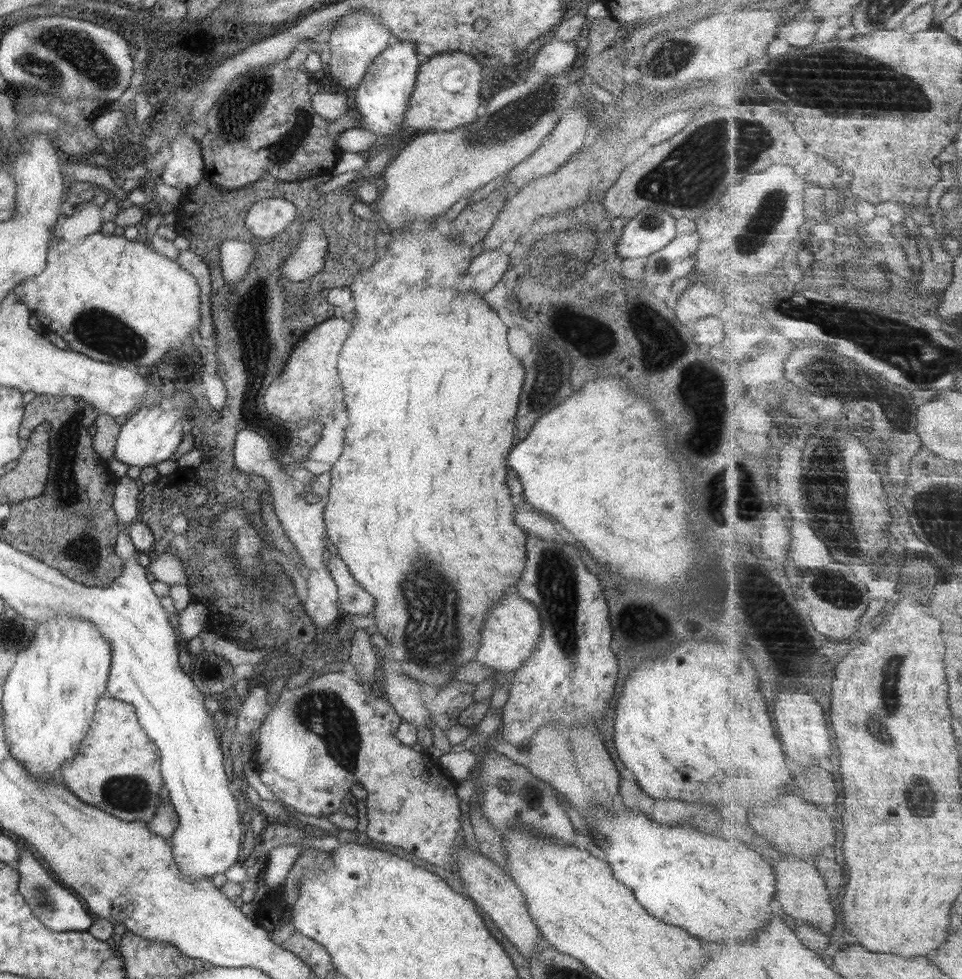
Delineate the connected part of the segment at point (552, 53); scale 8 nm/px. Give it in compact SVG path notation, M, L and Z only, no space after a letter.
M555 38L548 44L541 46L533 64L530 66L530 74L540 74L541 76L554 76L559 72L570 72L571 64L575 56L579 53L572 41L559 41Z

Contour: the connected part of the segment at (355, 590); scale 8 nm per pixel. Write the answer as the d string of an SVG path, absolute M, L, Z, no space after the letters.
M327 553L325 564L329 577L336 584L338 608L347 614L362 614L367 615L373 610L373 597L357 582L353 581L353 577L349 575L349 571L343 562L338 558L338 555Z

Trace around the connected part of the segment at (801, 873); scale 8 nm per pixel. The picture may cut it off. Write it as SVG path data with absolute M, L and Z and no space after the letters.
M787 858L783 862L779 862L779 866L775 868L777 872L777 900L783 904L783 908L787 910L787 914L795 916L797 920L805 920L805 924L809 924L821 930L829 936L829 932L835 930L835 910L829 902L829 890L825 886L823 876L819 874L819 870L803 860L795 860L795 858Z

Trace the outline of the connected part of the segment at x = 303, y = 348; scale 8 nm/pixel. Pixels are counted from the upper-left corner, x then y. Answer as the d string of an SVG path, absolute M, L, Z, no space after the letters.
M329 317L296 340L280 375L269 383L263 397L263 406L271 416L285 422L312 418L324 423L334 412L346 412L336 362L351 329L352 323L343 317Z

